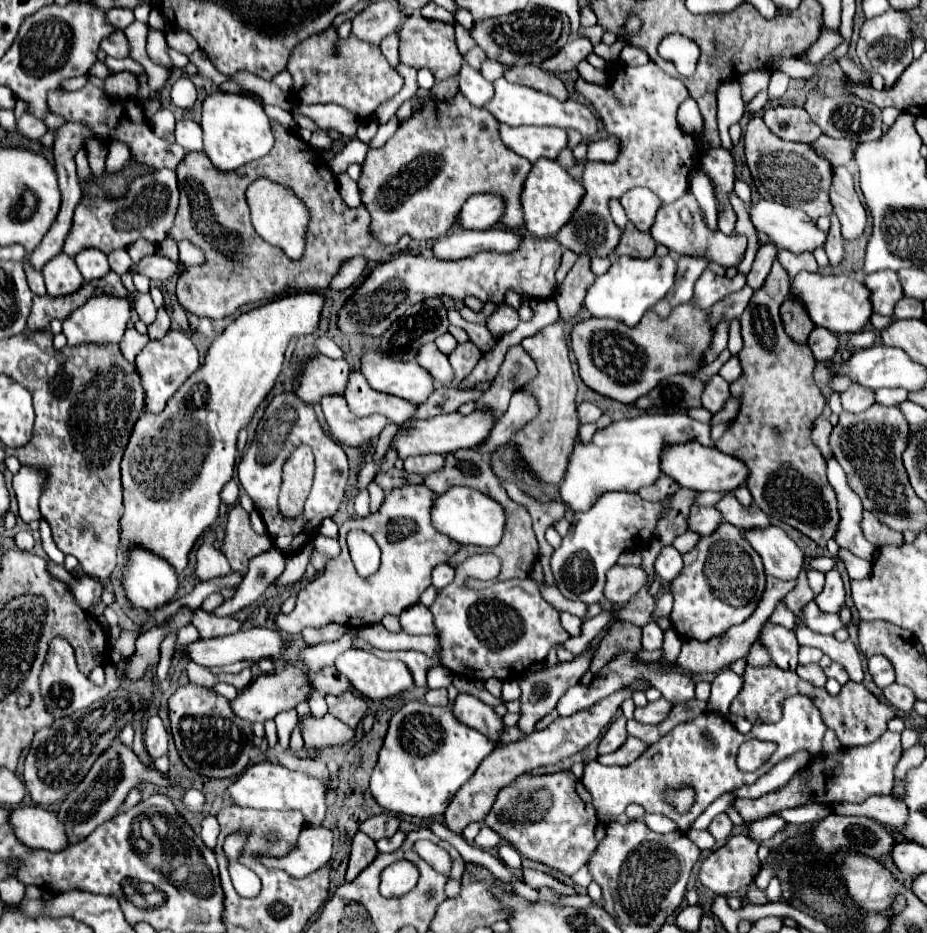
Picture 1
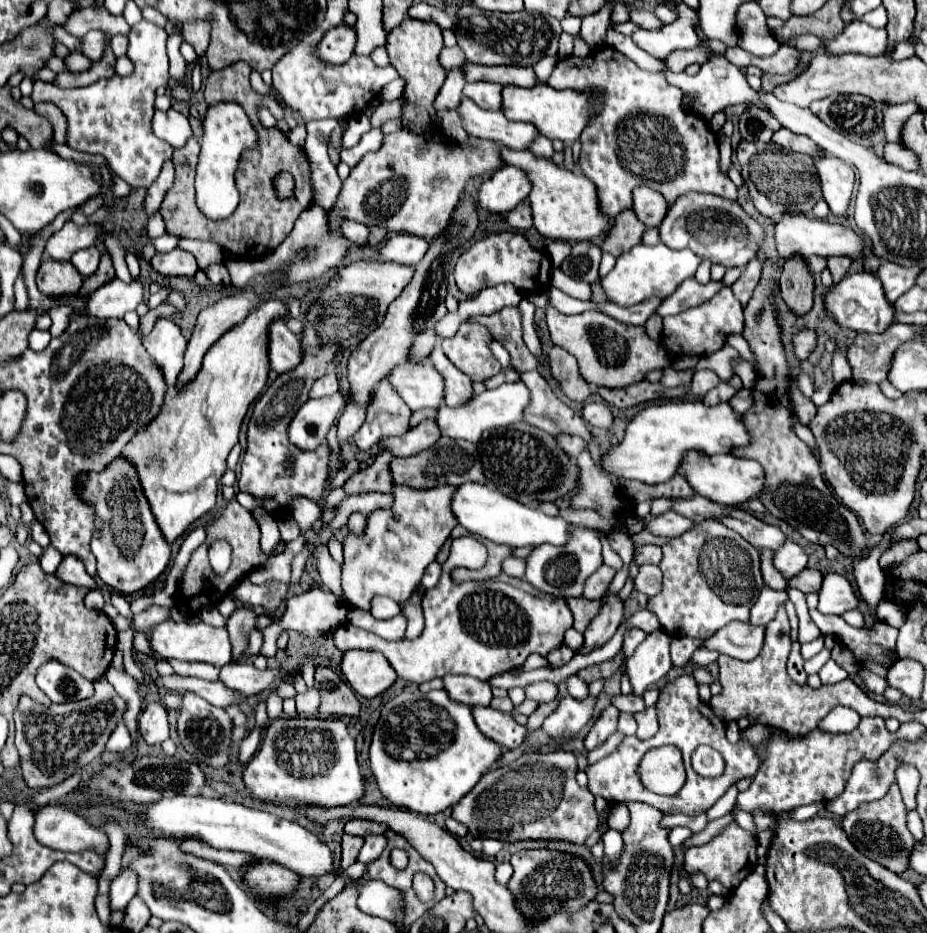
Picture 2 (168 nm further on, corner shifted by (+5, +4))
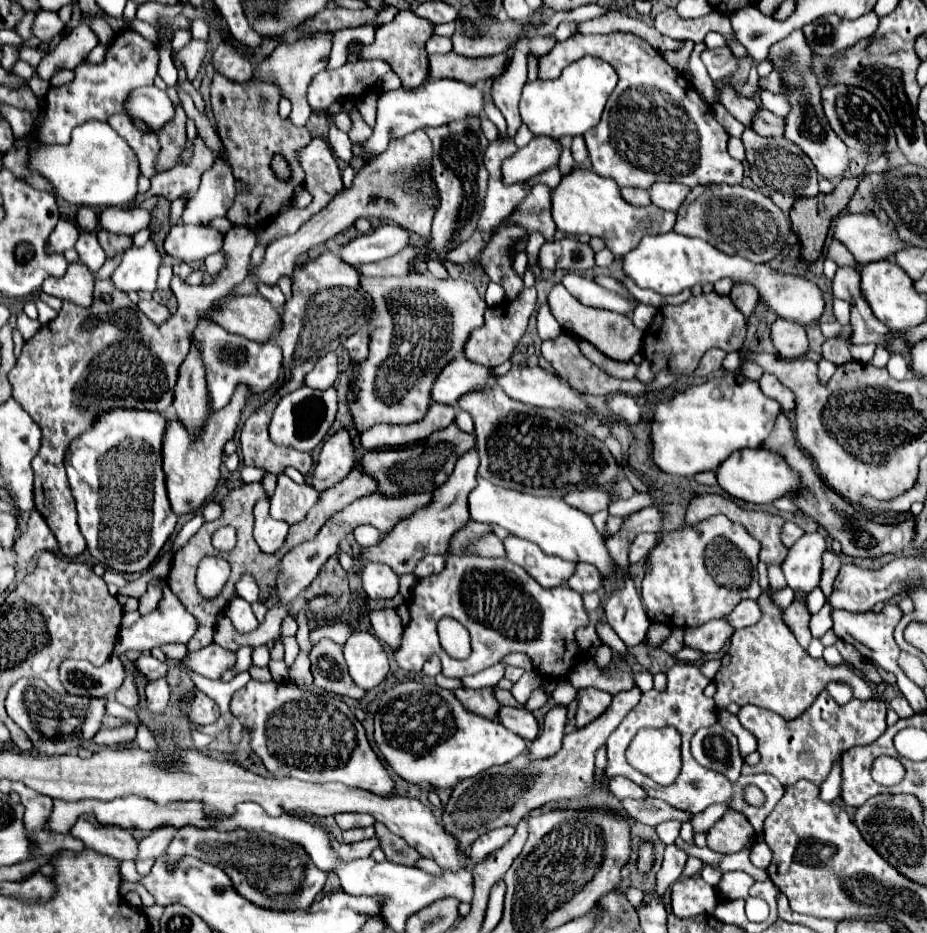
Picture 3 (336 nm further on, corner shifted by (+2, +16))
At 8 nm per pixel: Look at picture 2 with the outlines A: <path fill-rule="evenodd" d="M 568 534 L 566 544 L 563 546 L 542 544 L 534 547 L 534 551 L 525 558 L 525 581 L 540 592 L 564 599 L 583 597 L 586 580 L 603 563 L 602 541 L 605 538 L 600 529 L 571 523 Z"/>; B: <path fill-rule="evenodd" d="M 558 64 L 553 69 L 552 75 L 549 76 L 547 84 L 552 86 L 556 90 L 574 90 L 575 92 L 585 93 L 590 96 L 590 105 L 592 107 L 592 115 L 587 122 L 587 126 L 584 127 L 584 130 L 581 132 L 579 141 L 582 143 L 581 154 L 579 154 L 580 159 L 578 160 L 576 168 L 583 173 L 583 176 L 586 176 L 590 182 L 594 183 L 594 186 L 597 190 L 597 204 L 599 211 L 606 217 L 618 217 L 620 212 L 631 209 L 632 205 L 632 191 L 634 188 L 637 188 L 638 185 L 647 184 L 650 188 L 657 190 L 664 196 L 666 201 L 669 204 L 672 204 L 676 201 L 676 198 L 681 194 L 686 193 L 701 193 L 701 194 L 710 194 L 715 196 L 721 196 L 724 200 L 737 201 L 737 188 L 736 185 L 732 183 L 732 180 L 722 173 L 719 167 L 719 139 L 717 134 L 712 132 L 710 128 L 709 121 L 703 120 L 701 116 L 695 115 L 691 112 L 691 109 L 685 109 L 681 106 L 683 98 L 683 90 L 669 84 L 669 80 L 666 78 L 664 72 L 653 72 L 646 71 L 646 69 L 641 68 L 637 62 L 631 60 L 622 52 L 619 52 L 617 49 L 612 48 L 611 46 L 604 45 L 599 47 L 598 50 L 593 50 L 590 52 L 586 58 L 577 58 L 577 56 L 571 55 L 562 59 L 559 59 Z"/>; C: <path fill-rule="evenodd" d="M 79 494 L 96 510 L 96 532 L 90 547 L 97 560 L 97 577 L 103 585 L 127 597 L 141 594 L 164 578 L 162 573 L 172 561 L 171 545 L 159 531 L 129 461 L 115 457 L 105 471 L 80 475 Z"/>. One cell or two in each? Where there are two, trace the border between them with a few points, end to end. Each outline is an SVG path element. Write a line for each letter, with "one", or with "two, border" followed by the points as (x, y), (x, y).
A: one
B: one
C: one

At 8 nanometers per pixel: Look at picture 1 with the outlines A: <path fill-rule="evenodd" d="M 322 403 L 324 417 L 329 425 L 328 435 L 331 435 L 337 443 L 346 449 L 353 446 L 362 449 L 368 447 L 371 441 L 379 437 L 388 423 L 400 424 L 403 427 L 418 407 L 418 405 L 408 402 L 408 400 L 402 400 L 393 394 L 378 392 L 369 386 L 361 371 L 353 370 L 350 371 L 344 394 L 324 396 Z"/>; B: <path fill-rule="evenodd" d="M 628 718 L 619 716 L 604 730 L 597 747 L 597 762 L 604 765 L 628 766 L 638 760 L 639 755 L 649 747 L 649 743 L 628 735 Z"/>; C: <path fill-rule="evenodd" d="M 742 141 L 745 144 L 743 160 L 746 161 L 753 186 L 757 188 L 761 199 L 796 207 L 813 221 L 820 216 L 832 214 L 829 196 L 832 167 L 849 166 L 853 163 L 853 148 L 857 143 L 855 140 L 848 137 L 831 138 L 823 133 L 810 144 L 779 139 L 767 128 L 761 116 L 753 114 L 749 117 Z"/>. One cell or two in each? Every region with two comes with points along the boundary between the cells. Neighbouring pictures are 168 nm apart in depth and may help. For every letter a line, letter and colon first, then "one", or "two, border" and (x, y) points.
A: two, border (344, 394), (347, 407), (358, 417), (378, 413), (388, 422)
B: two, border (628, 735), (623, 743), (612, 752), (599, 755)
C: two, border (809, 144), (815, 152), (824, 157), (832, 166)

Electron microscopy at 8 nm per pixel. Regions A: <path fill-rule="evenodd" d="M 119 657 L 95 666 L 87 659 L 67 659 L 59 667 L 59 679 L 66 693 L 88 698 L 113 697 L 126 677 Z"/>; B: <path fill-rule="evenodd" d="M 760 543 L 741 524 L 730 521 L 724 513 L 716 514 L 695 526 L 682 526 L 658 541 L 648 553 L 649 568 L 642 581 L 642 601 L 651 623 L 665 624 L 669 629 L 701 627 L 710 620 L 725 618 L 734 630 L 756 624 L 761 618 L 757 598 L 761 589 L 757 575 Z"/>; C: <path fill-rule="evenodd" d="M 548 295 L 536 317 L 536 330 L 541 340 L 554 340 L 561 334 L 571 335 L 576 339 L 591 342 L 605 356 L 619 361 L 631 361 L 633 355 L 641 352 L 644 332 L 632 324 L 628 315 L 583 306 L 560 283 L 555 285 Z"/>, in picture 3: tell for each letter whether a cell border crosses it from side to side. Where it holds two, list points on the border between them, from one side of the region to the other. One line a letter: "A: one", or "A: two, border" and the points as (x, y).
A: one
B: two, border (756, 601), (745, 598), (727, 615), (723, 616)
C: two, border (545, 302), (554, 318), (564, 333)

